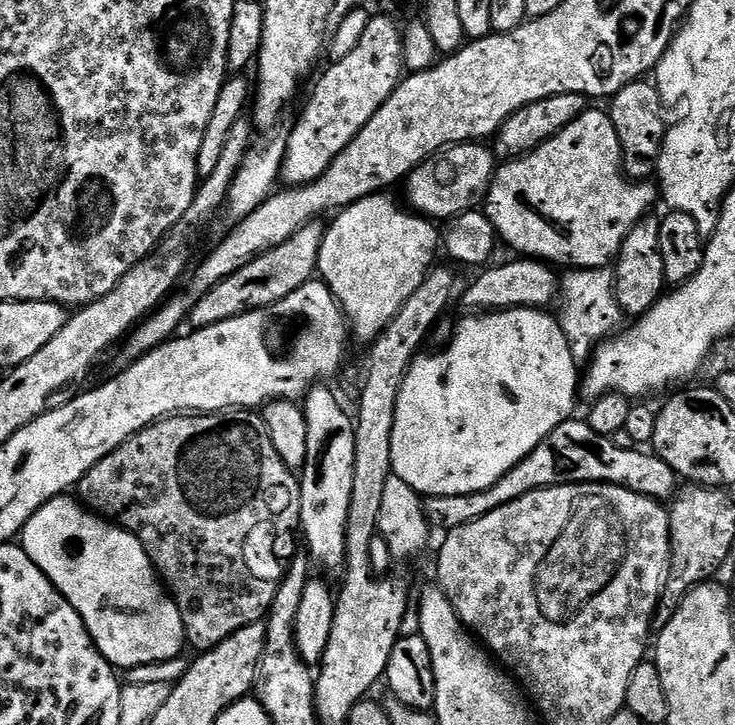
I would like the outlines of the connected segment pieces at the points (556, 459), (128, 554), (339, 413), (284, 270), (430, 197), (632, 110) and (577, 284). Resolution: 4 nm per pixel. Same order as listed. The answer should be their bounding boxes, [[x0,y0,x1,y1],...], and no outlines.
[[424,418,678,534],[22,494,186,670],[299,386,354,573],[187,223,324,329],[406,142,498,222],[610,78,666,182],[558,267,624,364]]

